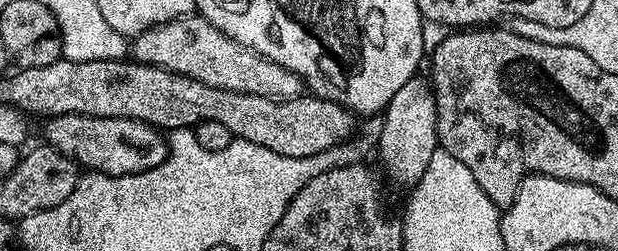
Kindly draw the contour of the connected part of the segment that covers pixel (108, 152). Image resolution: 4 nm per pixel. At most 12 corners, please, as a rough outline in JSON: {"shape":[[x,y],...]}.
{"shape":[[64,113],[44,140],[78,166],[122,177],[159,167],[162,130]]}

